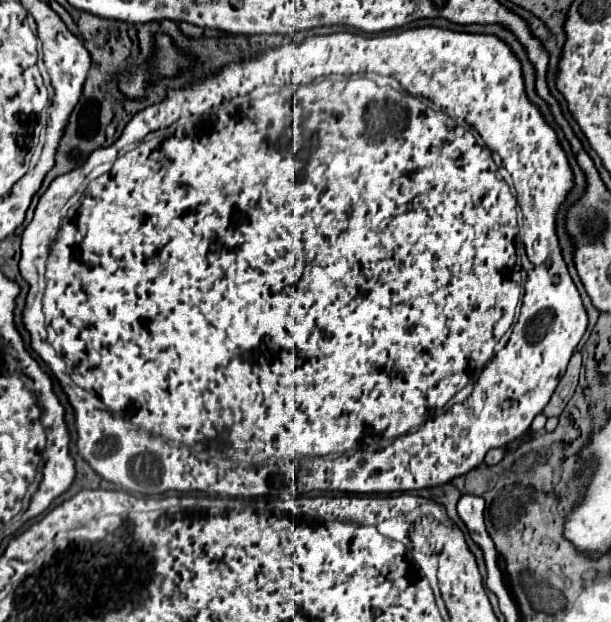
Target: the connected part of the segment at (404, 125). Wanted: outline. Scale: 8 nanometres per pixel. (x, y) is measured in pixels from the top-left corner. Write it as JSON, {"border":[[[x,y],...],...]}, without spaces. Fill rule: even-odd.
{"border":[[[428,25],[382,35],[367,36],[359,32],[344,31],[330,35],[314,35],[304,39],[300,45],[292,43],[294,42],[285,37],[280,47],[256,53],[252,57],[244,57],[240,61],[232,61],[220,67],[216,73],[202,77],[186,87],[168,89],[166,99],[138,111],[128,121],[118,141],[110,147],[100,147],[92,151],[92,155],[76,169],[62,177],[56,177],[46,189],[46,193],[40,197],[32,223],[22,233],[20,275],[30,285],[30,291],[26,295],[26,307],[22,311],[22,321],[30,333],[30,347],[42,357],[48,367],[62,367],[62,371],[56,373],[56,379],[74,409],[78,433],[76,443],[80,457],[96,473],[100,463],[100,477],[120,485],[128,493],[149,496],[169,491],[182,494],[197,491],[218,497],[248,500],[267,495],[302,495],[314,489],[342,493],[394,493],[444,485],[454,477],[478,467],[490,449],[506,447],[510,441],[520,439],[530,429],[532,419],[548,405],[576,345],[580,343],[588,327],[586,309],[568,273],[568,265],[562,257],[556,235],[556,215],[570,191],[574,189],[574,173],[556,131],[546,123],[540,109],[528,99],[522,77],[522,63],[506,41],[490,33],[460,33]],[[454,119],[464,119],[466,123],[470,123],[480,133],[484,143],[502,157],[502,165],[512,175],[516,196],[502,179],[488,147],[478,143],[478,139],[470,131],[462,129]],[[132,143],[138,143],[138,147],[116,159],[116,155]],[[519,230],[525,253],[534,269],[528,273],[528,281],[524,285],[524,299],[518,321],[512,325],[522,289],[518,261],[520,251],[516,247]],[[510,327],[512,335],[506,347],[492,357],[496,343]],[[476,371],[482,372],[468,399],[452,405],[446,411],[444,407],[448,405],[448,401],[470,383]]]}

